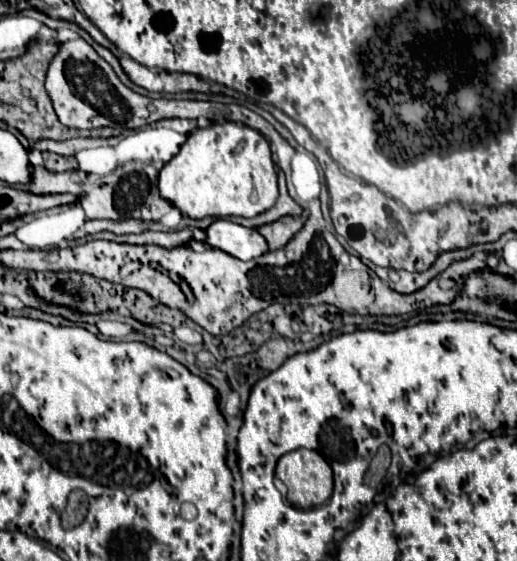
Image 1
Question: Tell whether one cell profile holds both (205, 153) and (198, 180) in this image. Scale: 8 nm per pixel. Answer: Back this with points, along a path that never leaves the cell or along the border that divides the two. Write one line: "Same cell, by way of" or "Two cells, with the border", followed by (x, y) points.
Same cell, by way of (205, 167)

